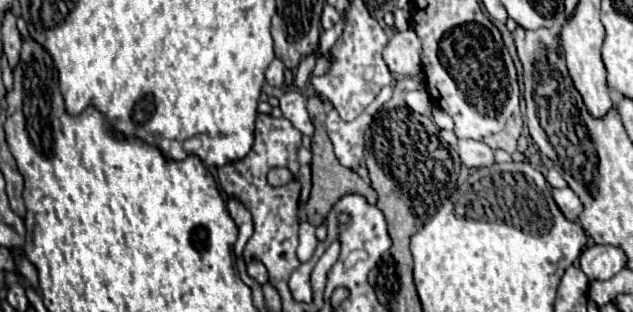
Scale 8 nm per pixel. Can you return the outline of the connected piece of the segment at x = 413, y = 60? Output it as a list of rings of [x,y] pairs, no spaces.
[[[413,30],[395,32],[383,50],[383,60],[391,72],[419,74],[421,72],[421,42]]]

